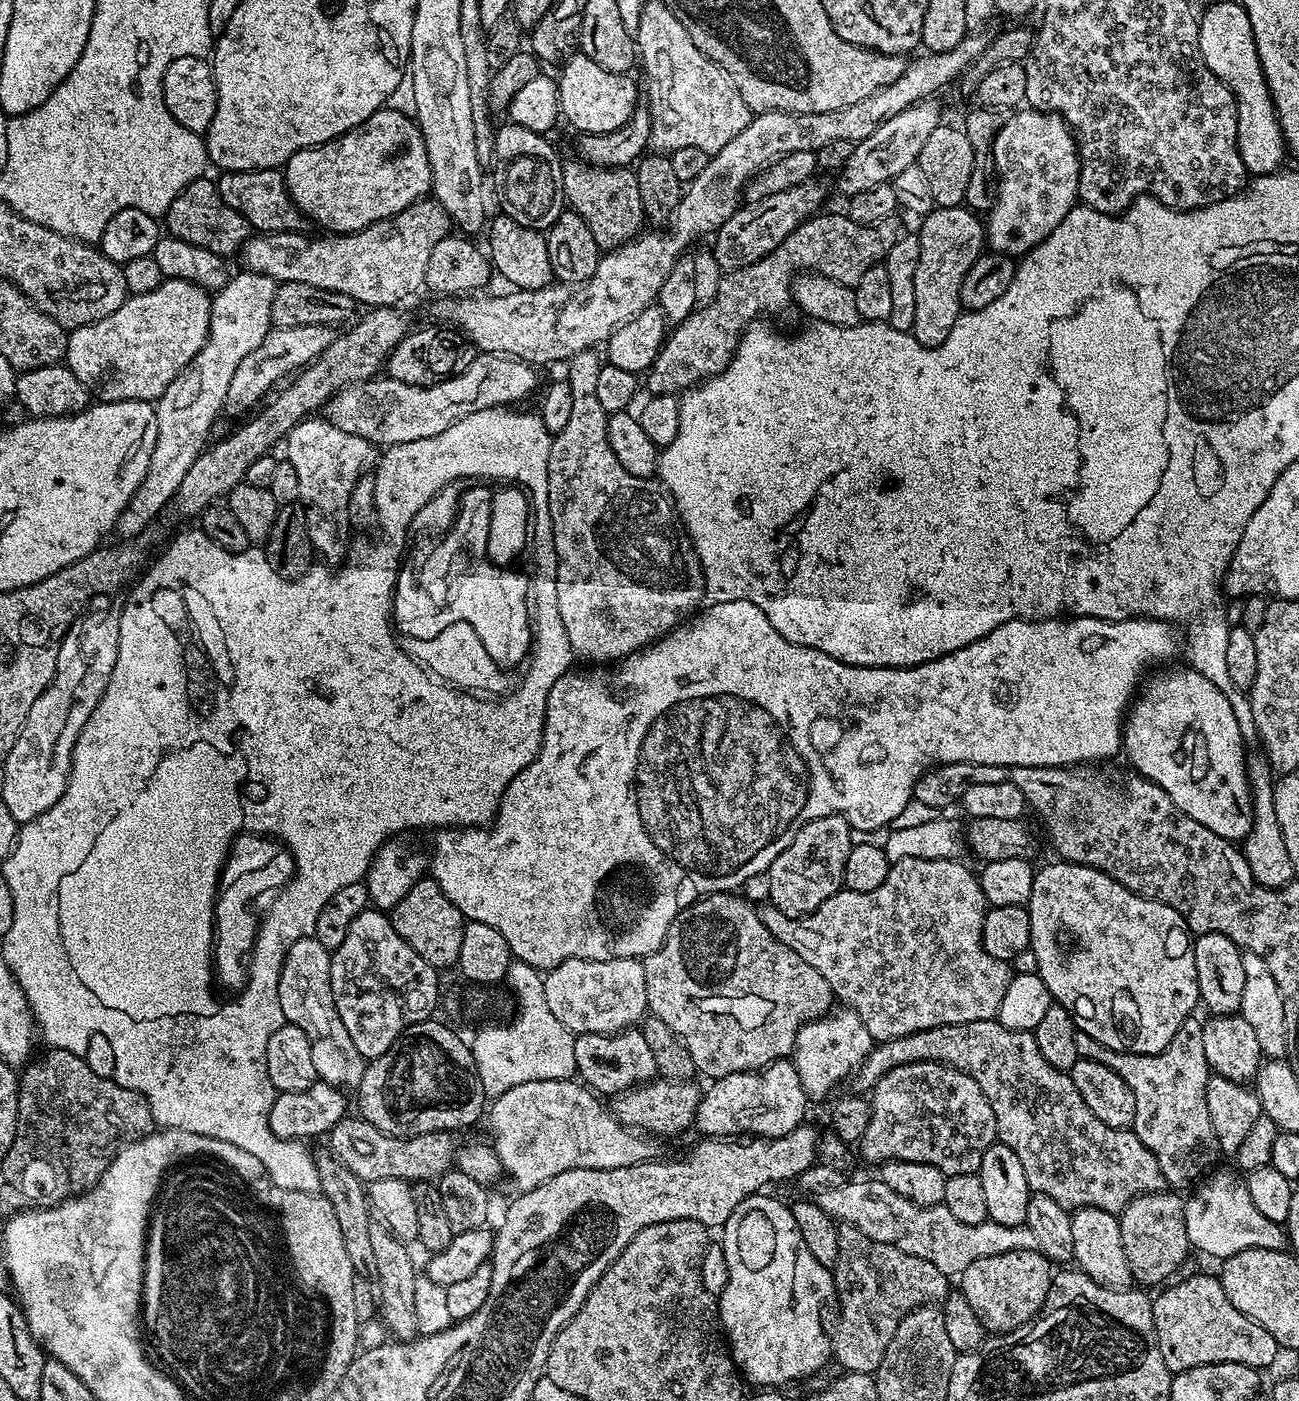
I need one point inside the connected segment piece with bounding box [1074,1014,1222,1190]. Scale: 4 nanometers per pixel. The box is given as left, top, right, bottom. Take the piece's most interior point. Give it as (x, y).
(1170, 1118)

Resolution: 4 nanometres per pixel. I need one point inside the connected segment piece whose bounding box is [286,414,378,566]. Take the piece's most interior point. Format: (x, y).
(329, 462)

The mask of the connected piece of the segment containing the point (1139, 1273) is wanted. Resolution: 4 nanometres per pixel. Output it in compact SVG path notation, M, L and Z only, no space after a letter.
M1172 1190L1143 1192L1141 1196L1135 1196L1118 1214L1122 1230L1122 1250L1126 1250L1132 1279L1137 1285L1163 1285L1171 1281L1177 1275L1175 1272L1183 1266L1188 1252L1190 1253L1184 1200L1175 1195L1179 1196Z

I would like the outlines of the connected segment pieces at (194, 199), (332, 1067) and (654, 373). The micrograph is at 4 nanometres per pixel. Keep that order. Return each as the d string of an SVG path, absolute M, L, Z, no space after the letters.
M208 178L192 180L190 186L183 188L178 198L168 204L168 211L162 216L162 224L167 235L182 238L182 242L202 246L202 250L210 250L225 258L235 257L250 235L246 218L222 202L222 194Z
M310 935L294 942L282 962L282 974L278 978L278 1002L282 1002L282 1014L287 1023L298 1026L306 1038L310 1038L310 1054L314 1058L314 1070L323 1083L333 1084L341 1090L359 1089L366 1059L354 1046L345 1023L338 1014L331 993L332 953Z
M832 212L829 216L824 215L817 214L803 220L773 252L766 254L766 258L750 266L725 271L721 275L718 294L714 294L712 301L697 307L695 312L691 312L682 323L675 325L667 333L664 344L656 355L656 360L646 373L649 388L647 391L651 395L683 394L689 388L695 388L697 384L710 379L711 376L719 376L722 370L728 368L733 354L736 353L736 343L740 341L740 333L749 324L767 317L764 316L767 312L780 312L787 304L793 303L792 281L797 274L807 270L815 275L854 286L858 278L862 278L866 270L870 270L870 266L881 263L886 258L886 254L890 254L890 246L894 246L894 242L898 242L898 238L902 235L902 228L896 218L880 220L876 224L859 224L847 214L840 213L839 216L838 213Z

